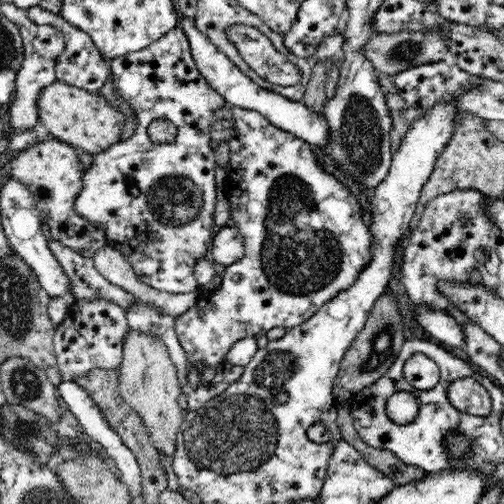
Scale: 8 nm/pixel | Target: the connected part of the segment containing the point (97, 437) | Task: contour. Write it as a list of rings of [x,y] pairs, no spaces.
[[[62,380],[57,388],[63,406],[79,420],[82,426],[82,432],[87,434],[86,439],[92,442],[92,446],[97,452],[104,453],[106,456],[113,459],[117,469],[121,472],[120,477],[123,479],[124,483],[128,485],[128,489],[130,489],[132,498],[135,496],[141,497],[141,468],[137,463],[137,458],[135,454],[124,445],[121,437],[109,426],[106,417],[104,417],[104,413],[102,413],[102,409],[92,400],[87,390],[84,390],[82,386],[76,384],[74,381],[66,382]]]

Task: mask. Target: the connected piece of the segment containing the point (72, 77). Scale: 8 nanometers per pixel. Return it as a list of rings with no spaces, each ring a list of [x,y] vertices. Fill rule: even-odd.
[[[32,6],[32,8],[27,9],[27,15],[30,20],[34,21],[34,24],[49,24],[63,34],[65,47],[55,62],[57,80],[90,93],[98,92],[110,76],[110,67],[96,47],[96,43],[90,39],[90,35],[70,24],[64,17],[52,14],[39,6]]]

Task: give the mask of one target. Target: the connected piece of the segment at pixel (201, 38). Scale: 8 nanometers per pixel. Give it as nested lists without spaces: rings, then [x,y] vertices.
[[[183,16],[181,18],[180,28],[182,28],[182,31],[184,31],[186,37],[188,37],[190,51],[192,51],[192,57],[194,57],[194,61],[196,61],[198,71],[202,73],[202,76],[206,79],[206,83],[227,101],[229,107],[238,106],[243,109],[258,111],[262,113],[262,116],[265,116],[272,125],[290,133],[294,133],[294,135],[306,141],[308,144],[311,144],[311,146],[318,146],[320,148],[325,147],[325,144],[329,141],[329,130],[322,114],[312,112],[309,108],[304,106],[304,103],[290,101],[288,98],[280,96],[280,94],[258,86],[250,77],[245,76],[245,74],[223,52],[220,52],[220,49],[215,44],[212,44],[205,34],[202,34],[200,30],[197,29],[194,19]]]

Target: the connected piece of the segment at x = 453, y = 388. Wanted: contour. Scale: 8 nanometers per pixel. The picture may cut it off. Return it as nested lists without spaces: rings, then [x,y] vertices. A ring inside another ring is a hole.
[[[474,378],[454,380],[447,388],[450,403],[458,410],[474,416],[488,416],[491,411],[489,392]]]

